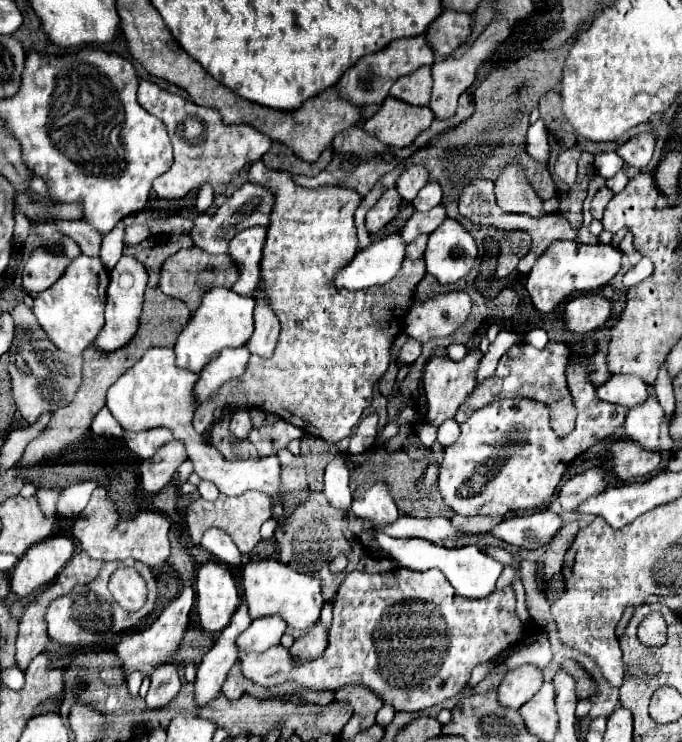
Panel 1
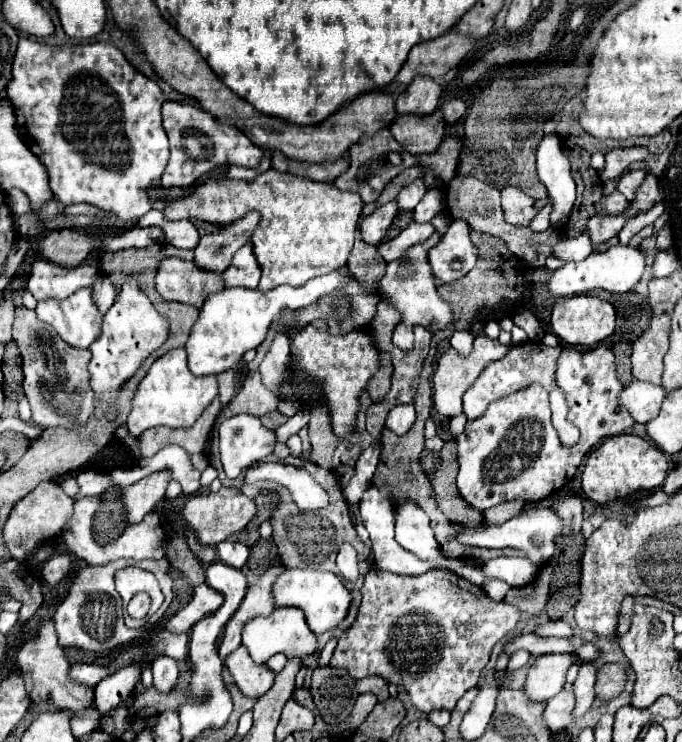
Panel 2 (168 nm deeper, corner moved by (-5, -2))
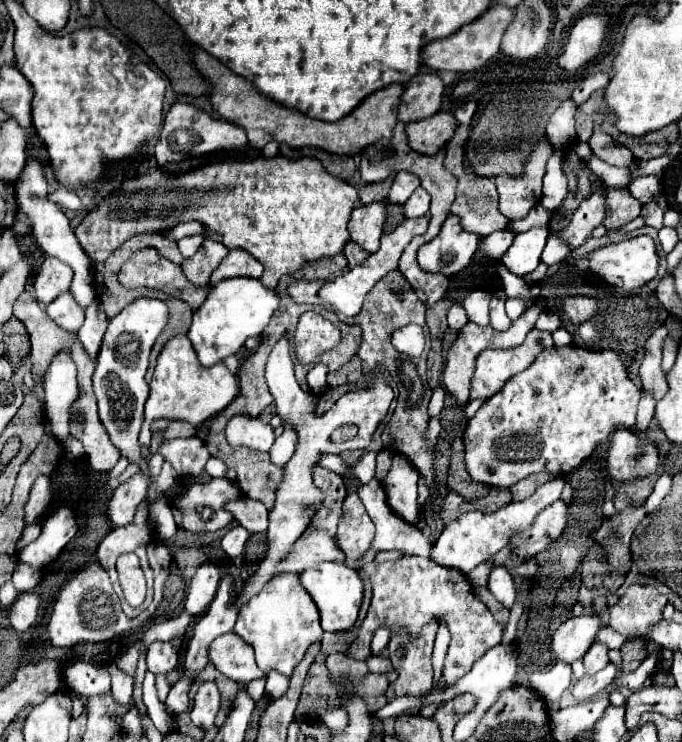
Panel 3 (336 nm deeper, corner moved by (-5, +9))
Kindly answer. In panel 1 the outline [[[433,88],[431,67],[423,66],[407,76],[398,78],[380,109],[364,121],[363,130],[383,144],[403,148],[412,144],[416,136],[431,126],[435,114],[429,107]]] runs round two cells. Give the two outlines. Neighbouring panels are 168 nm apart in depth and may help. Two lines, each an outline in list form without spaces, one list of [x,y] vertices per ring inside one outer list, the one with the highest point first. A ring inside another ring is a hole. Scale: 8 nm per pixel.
[[[423,66],[407,76],[398,78],[390,88],[389,96],[413,106],[427,106],[430,102],[432,88],[431,67]]]
[[[387,96],[380,109],[364,121],[363,130],[383,144],[403,148],[431,126],[435,114],[427,106],[413,106]]]

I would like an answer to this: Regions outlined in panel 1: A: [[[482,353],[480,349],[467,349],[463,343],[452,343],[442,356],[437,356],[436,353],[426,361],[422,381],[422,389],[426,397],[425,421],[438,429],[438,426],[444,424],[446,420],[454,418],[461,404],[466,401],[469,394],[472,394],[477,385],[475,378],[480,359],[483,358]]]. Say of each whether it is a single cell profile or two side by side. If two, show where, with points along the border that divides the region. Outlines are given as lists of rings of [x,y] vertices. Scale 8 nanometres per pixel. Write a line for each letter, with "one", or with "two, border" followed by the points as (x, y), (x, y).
A: two, border (470, 350), (457, 361), (452, 360), (444, 353)

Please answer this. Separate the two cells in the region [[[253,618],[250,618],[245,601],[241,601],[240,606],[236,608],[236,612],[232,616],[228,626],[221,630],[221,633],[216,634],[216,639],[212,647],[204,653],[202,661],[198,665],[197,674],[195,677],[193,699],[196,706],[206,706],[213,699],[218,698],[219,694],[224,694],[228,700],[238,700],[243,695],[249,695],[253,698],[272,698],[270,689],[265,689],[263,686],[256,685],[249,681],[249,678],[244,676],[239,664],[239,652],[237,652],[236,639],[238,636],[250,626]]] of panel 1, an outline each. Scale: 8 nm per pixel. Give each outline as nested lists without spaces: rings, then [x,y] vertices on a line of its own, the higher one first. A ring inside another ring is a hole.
[[[245,601],[232,616],[228,626],[216,634],[212,647],[204,653],[202,661],[198,665],[195,677],[193,699],[196,706],[206,706],[213,699],[218,698],[222,685],[227,680],[227,674],[239,661],[236,639],[250,626],[253,618],[250,618]]]
[[[237,661],[227,674],[227,680],[222,685],[221,694],[224,694],[224,697],[228,698],[228,700],[238,700],[243,695],[249,695],[259,699],[269,699],[272,698],[273,694],[270,691],[270,689],[265,689],[263,686],[249,681],[249,678],[244,676],[241,665]]]

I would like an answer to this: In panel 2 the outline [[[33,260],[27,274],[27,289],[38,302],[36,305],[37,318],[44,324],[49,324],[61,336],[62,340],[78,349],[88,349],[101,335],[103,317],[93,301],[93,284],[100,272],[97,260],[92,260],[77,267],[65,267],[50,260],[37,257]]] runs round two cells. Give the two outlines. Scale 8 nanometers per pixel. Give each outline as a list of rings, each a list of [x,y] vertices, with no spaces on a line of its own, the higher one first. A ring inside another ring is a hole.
[[[37,257],[33,260],[27,274],[27,289],[39,303],[45,300],[63,300],[79,288],[93,287],[100,272],[97,260],[92,260],[77,267],[65,267],[50,260]]]
[[[83,287],[63,300],[45,300],[36,305],[37,318],[44,324],[49,324],[61,336],[62,340],[78,349],[88,349],[101,335],[103,317],[93,301],[93,287]]]

